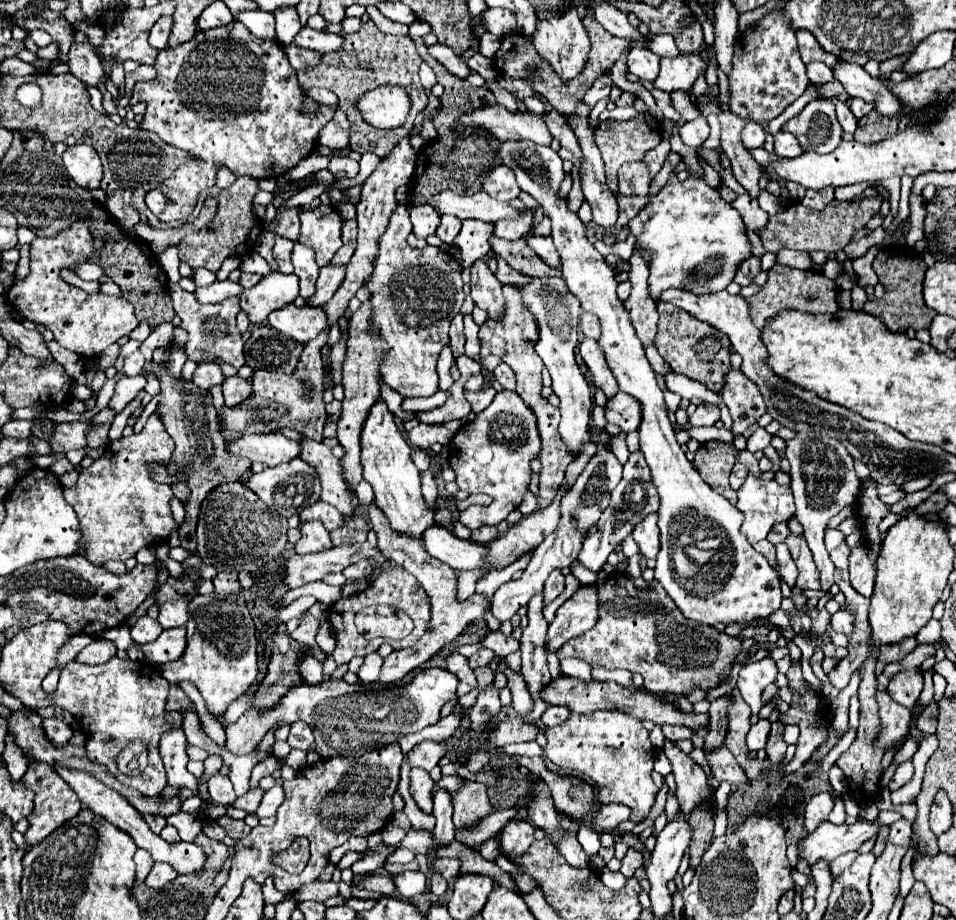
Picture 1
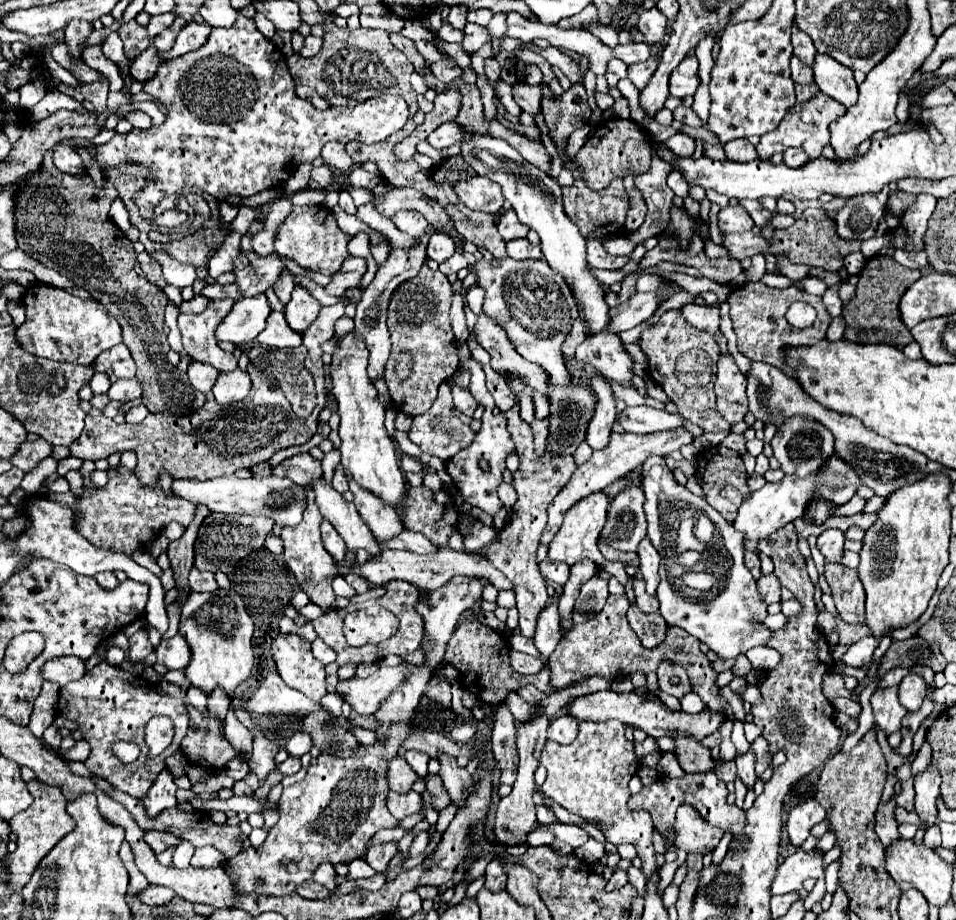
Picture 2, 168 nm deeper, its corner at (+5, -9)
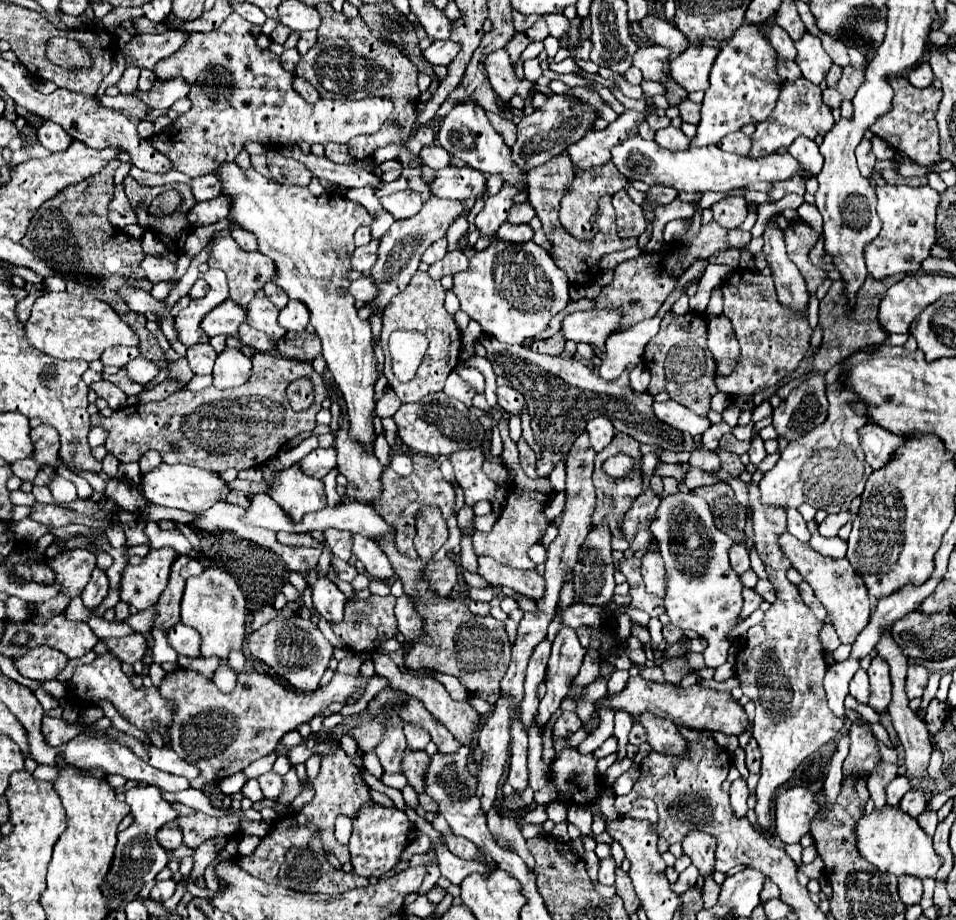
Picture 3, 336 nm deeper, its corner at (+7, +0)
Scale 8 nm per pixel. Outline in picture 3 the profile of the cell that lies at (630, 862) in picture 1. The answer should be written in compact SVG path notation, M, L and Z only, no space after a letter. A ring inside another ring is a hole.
M609 858L609 860L601 860L599 882L601 882L601 884L607 884L607 886L615 884L615 868L617 868L617 864L615 864L613 858Z

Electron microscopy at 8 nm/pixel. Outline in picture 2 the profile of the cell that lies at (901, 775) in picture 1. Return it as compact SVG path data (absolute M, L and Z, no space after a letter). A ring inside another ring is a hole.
M911 781L903 783L903 791L901 791L901 795L895 797L895 801L897 801L899 807L903 807L907 811L913 811L913 783Z

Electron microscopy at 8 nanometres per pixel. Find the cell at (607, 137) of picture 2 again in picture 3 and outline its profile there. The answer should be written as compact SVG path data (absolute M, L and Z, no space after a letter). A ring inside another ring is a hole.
M611 160L605 162L605 166L595 166L591 170L575 170L575 180L569 186L569 192L563 196L561 200L561 210L559 210L559 218L561 224L573 234L573 236L581 236L587 238L591 236L593 230L593 216L597 214L597 202L603 194L615 194L617 190L625 188L629 184L627 178L623 178L623 174L619 174L619 170L615 170L615 166L611 166Z

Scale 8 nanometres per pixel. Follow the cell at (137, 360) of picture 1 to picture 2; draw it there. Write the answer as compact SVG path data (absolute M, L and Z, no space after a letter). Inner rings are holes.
M125 359L125 361L117 361L113 363L113 373L117 377L135 377L135 363L133 359Z

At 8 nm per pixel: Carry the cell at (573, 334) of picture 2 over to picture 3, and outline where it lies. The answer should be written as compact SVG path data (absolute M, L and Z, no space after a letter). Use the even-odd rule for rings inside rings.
M561 332L553 334L551 338L547 340L541 340L541 342L535 342L531 348L537 350L537 352L545 352L545 354L553 354L553 356L559 356L563 350L565 350L565 338Z

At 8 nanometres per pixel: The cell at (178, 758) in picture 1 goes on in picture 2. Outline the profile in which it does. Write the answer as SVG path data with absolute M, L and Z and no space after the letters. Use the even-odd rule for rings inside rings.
M161 771L155 783L151 785L151 789L147 791L147 795L141 799L147 817L155 817L165 809L175 807L177 805L175 791L177 791L177 785L173 783L173 777L167 771Z

